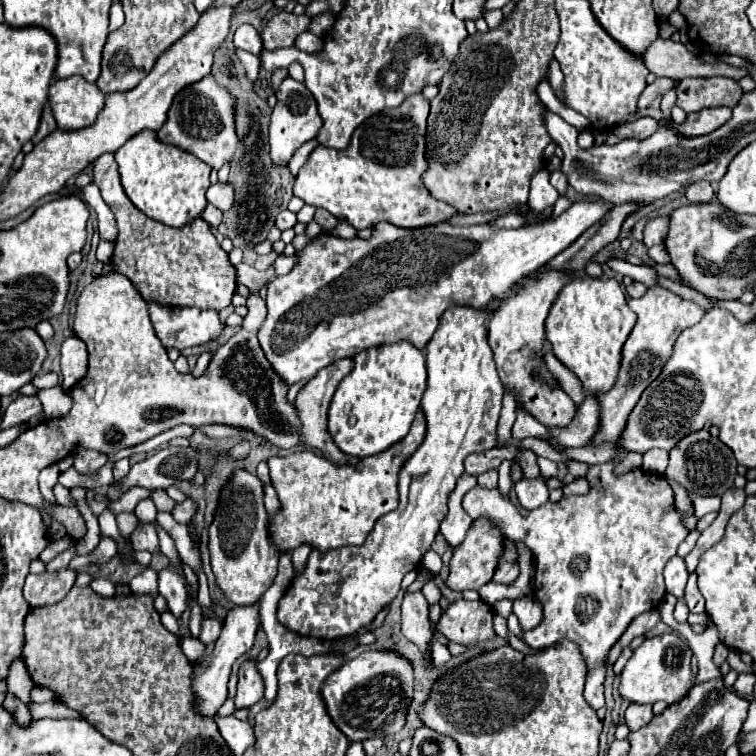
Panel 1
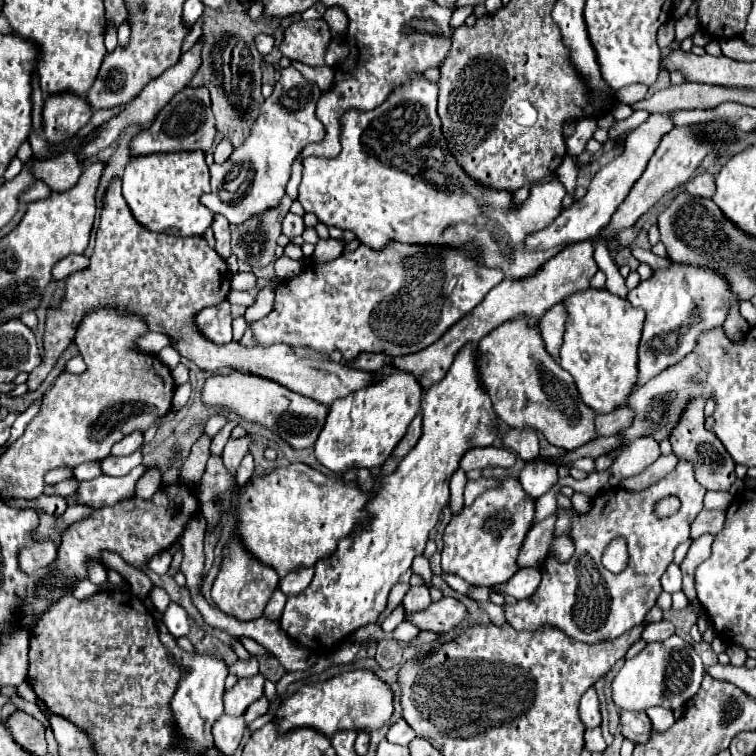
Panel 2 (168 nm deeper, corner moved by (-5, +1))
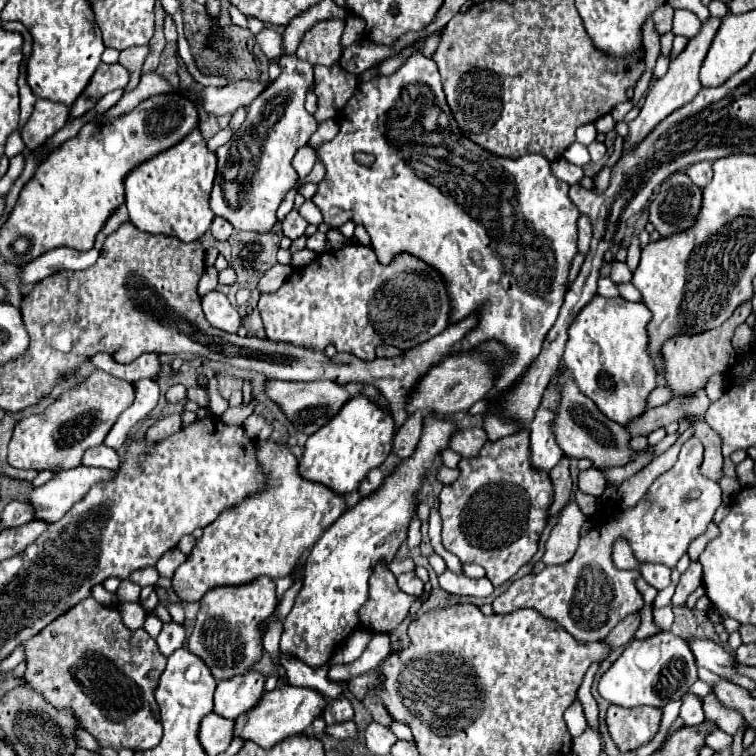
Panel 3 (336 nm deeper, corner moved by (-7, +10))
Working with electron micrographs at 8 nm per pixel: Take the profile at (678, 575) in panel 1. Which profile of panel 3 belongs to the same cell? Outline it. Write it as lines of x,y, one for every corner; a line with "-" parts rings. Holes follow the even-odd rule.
641,564
641,566
637,566
637,570
657,590
663,590
663,588
667,588
671,584
671,570
667,566
661,566
661,564

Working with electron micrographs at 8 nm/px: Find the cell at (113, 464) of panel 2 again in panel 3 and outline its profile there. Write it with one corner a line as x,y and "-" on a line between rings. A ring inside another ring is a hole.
97,446
97,448
89,448
81,460
83,466
95,466
95,468
117,468
119,466
119,454
113,448
107,446

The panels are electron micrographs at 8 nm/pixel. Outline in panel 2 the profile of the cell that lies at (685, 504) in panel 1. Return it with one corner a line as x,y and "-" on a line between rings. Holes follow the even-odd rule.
671,453
671,455
661,455
655,463
651,463
643,473
639,473
639,475
635,475
635,477
629,477
629,479
623,479
621,481
621,487
623,489
645,489
645,487
649,487
653,483
667,477
673,469
675,469
675,465
677,465
677,457

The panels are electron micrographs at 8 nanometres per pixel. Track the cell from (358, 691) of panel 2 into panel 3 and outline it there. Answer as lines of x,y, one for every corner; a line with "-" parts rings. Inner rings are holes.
297,686
275,688
273,692
263,692
261,700
249,712
237,716
233,734
245,742
251,740
261,748
273,748
277,742
289,736
303,734
311,726
315,716
319,716
325,710
325,706
327,706
325,698
311,688
297,688

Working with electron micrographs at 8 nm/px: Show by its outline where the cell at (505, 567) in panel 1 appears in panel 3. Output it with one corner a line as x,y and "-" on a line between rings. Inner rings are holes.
563,456
561,464
557,464
553,468
553,472
549,472
551,476
551,482
553,482
553,488
555,488
555,500
549,508
549,516
555,516
569,500
569,494
571,494
571,474
569,474
569,458

